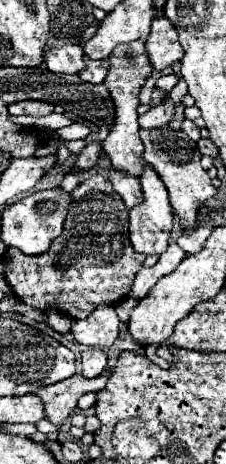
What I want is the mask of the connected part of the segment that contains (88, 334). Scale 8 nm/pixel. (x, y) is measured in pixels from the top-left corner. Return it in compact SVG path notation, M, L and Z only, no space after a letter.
M97 306L89 318L71 322L71 334L85 346L111 346L119 336L119 326L113 306Z

